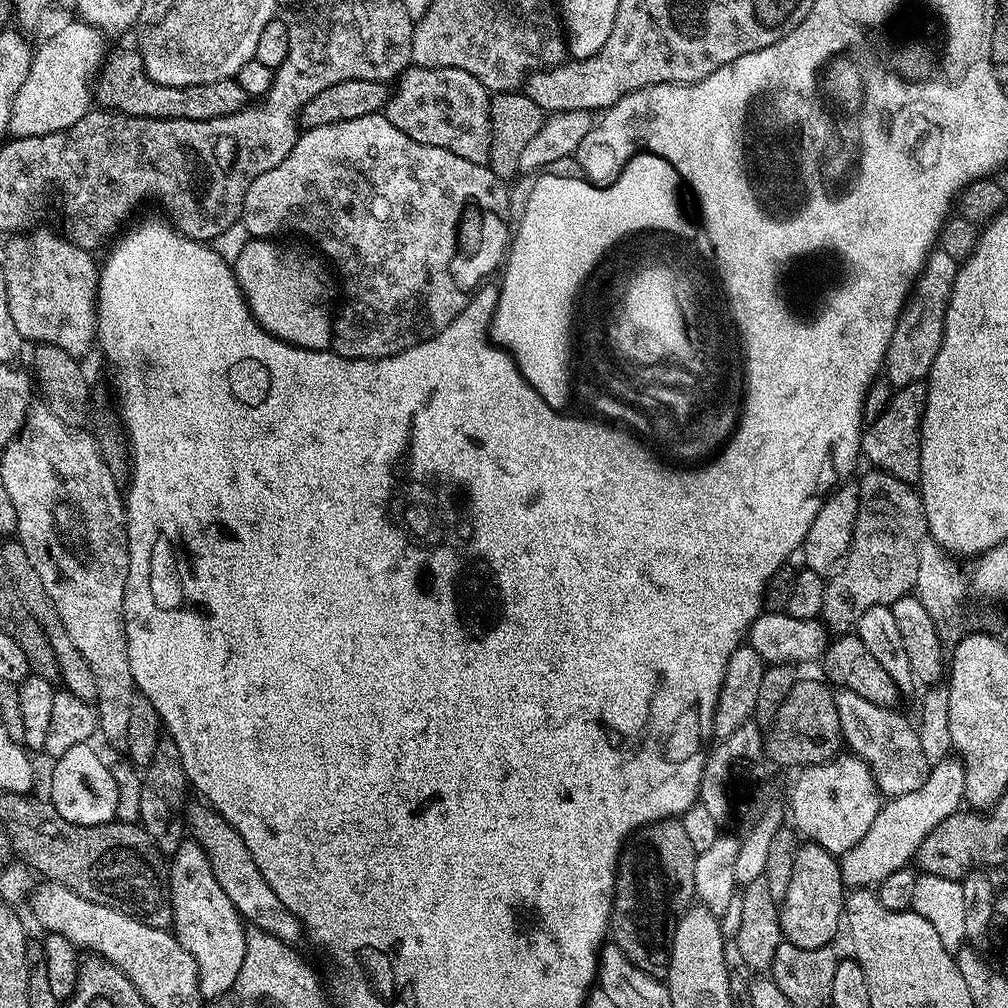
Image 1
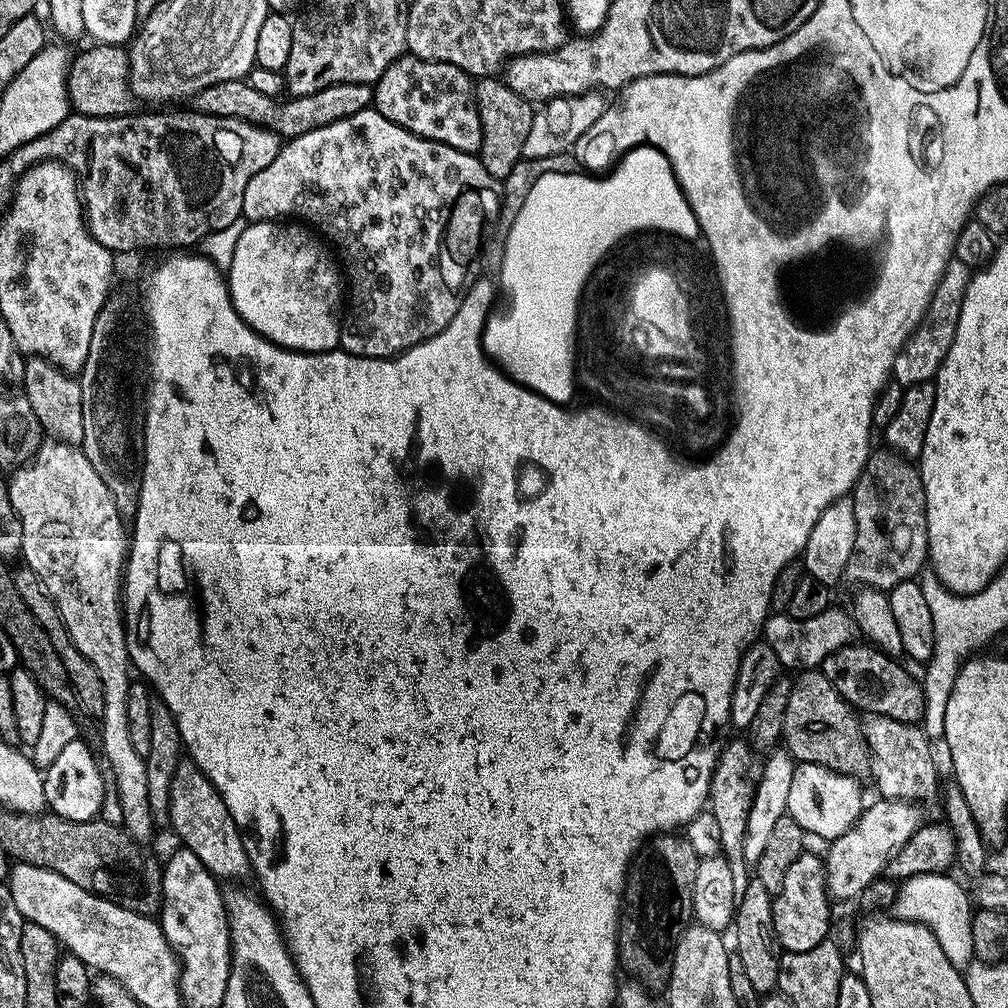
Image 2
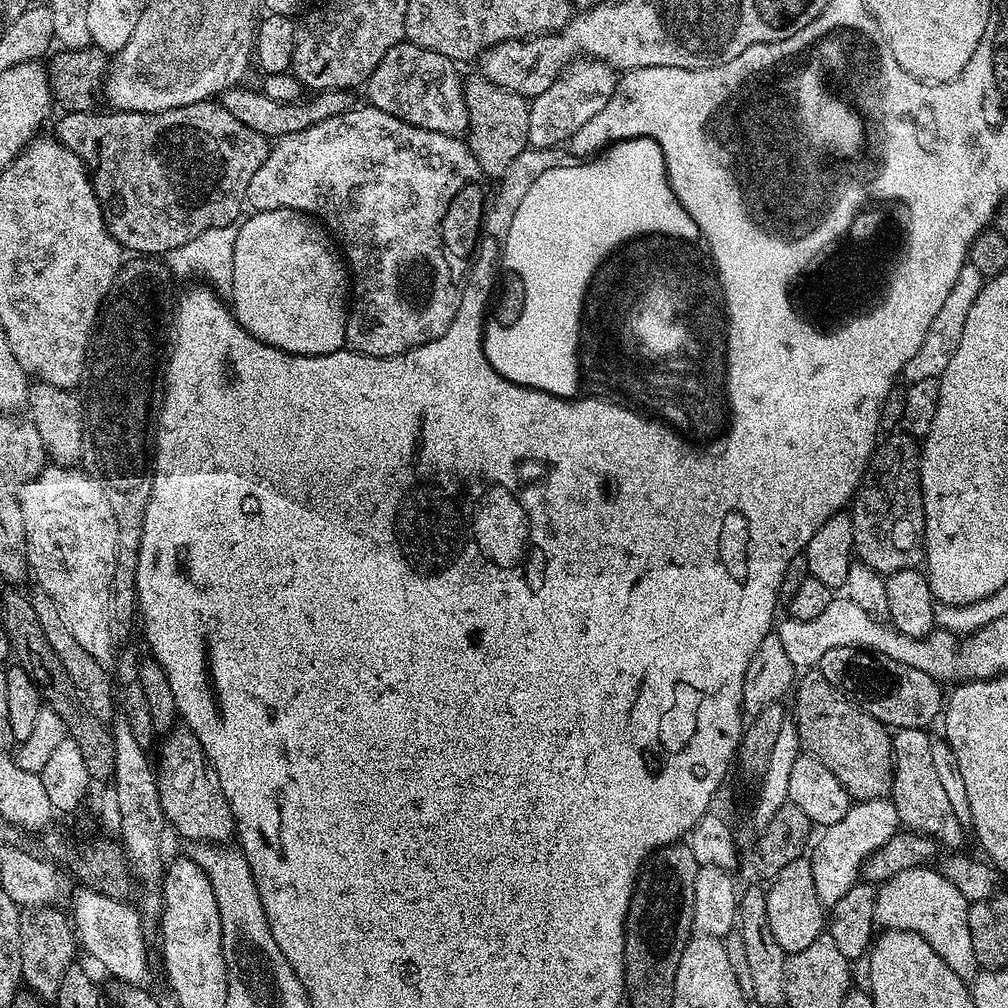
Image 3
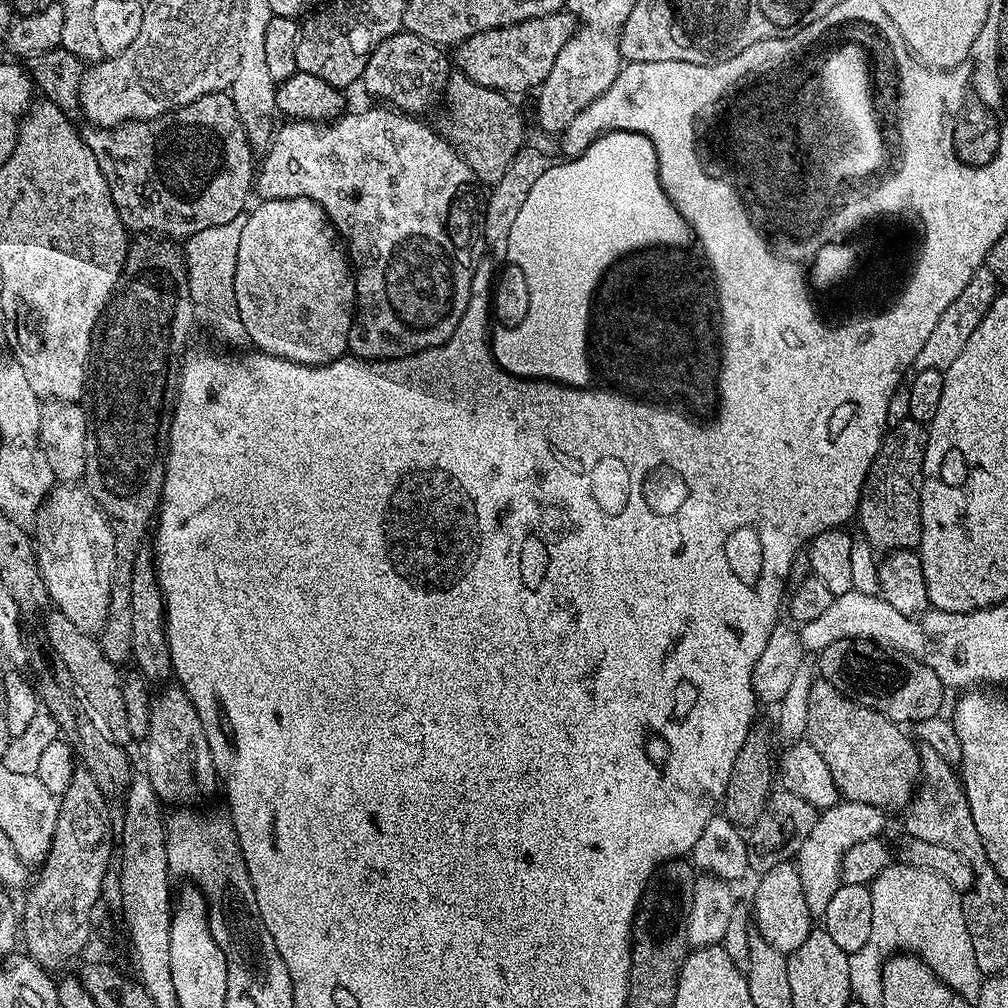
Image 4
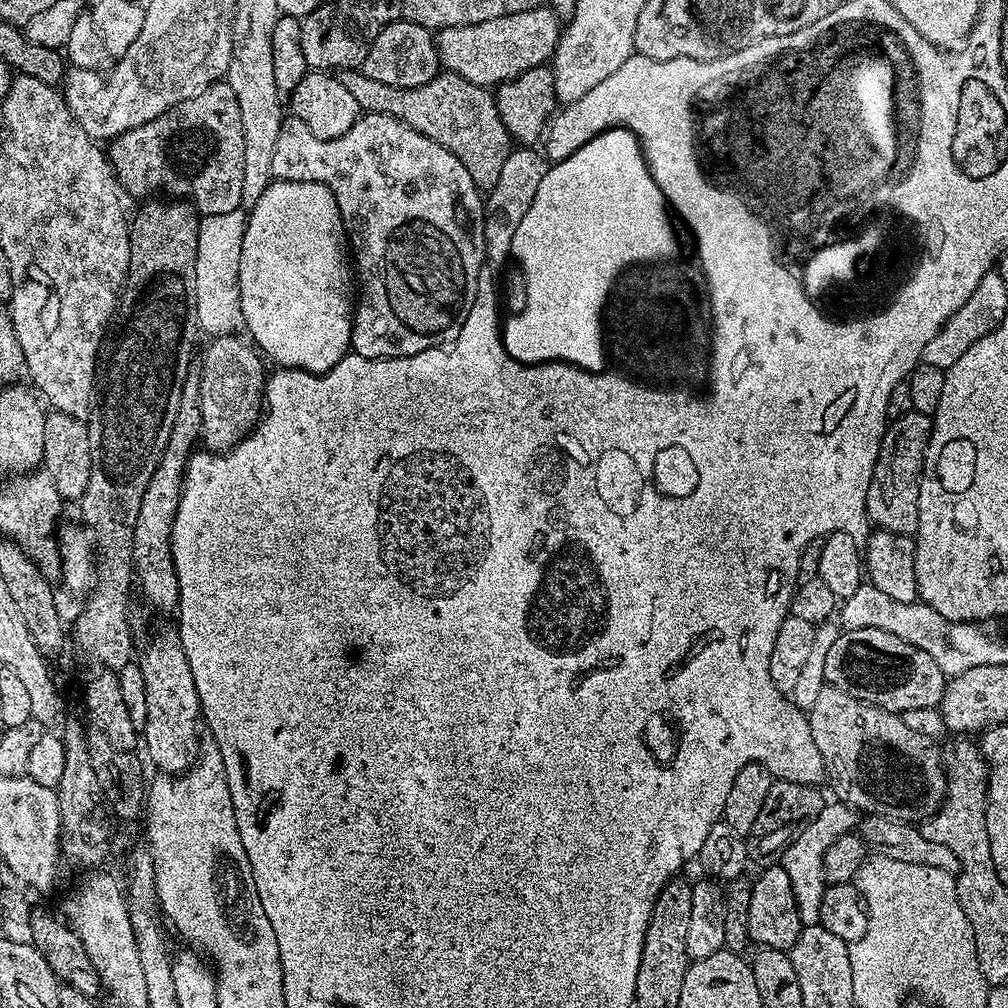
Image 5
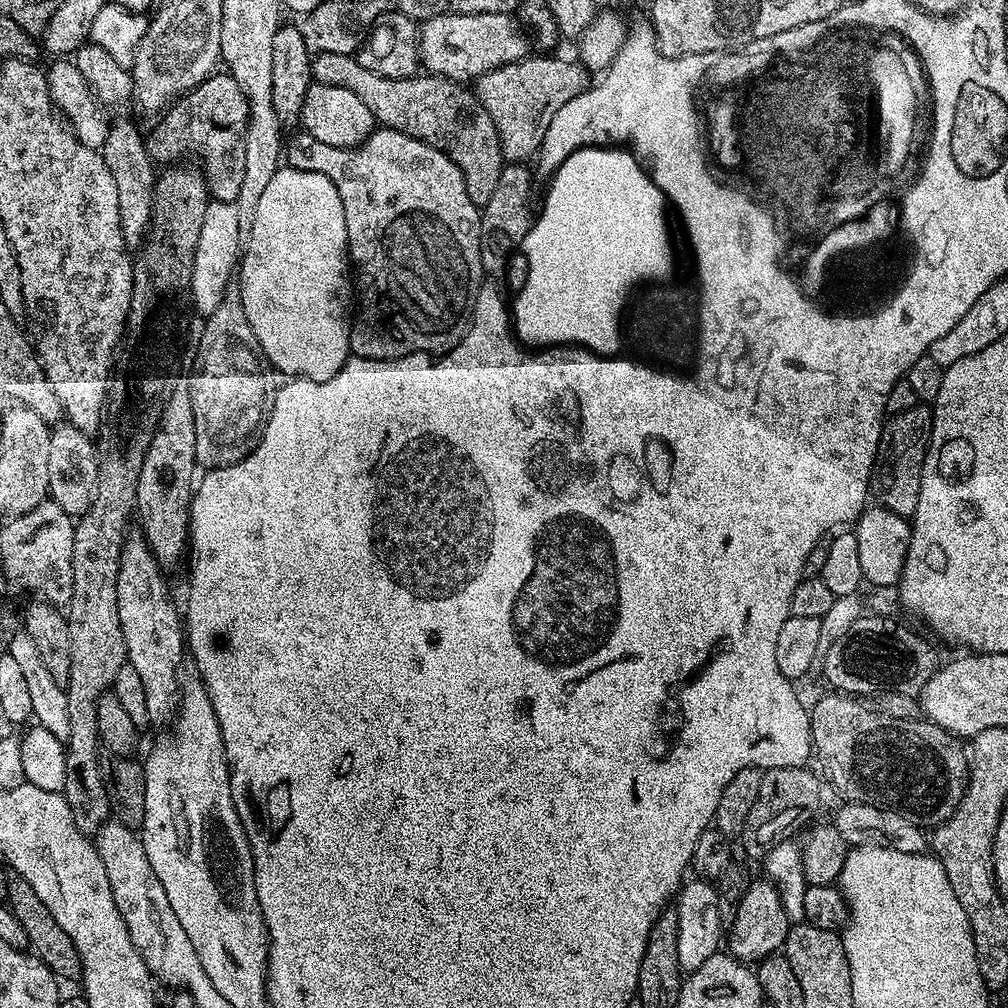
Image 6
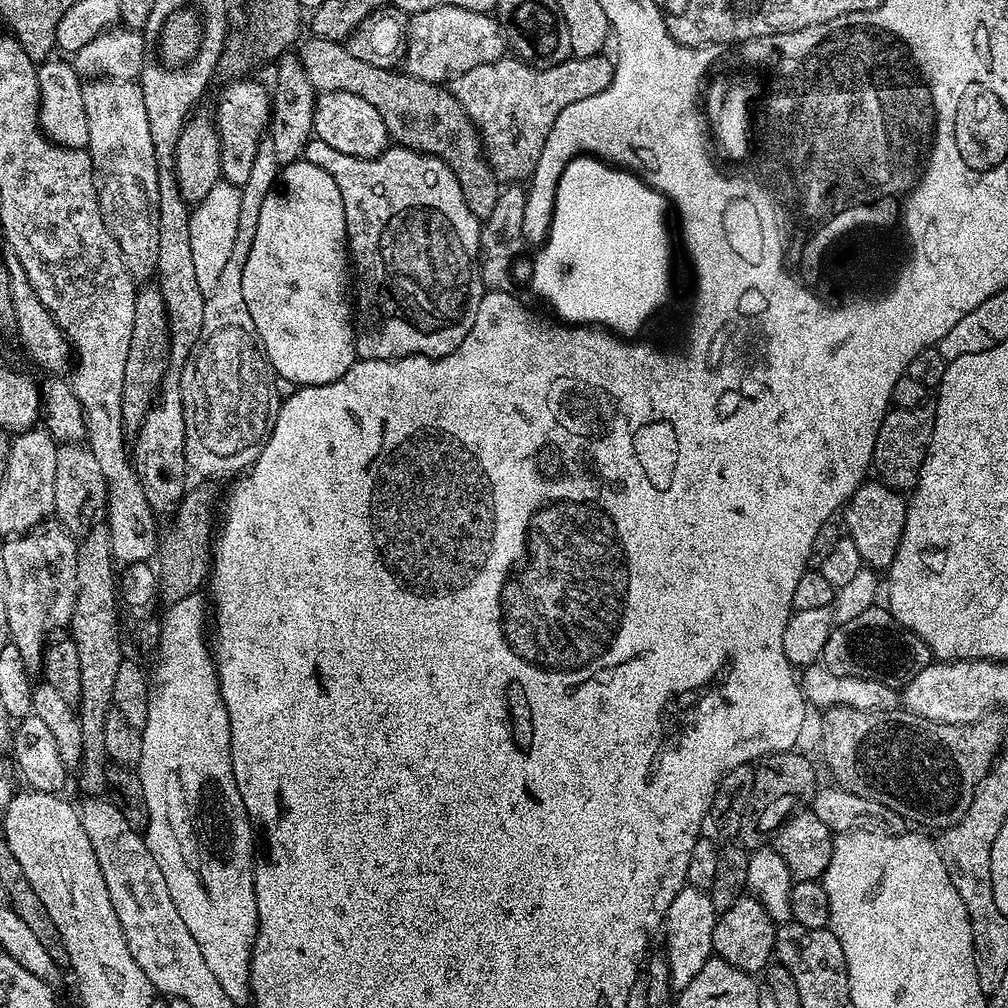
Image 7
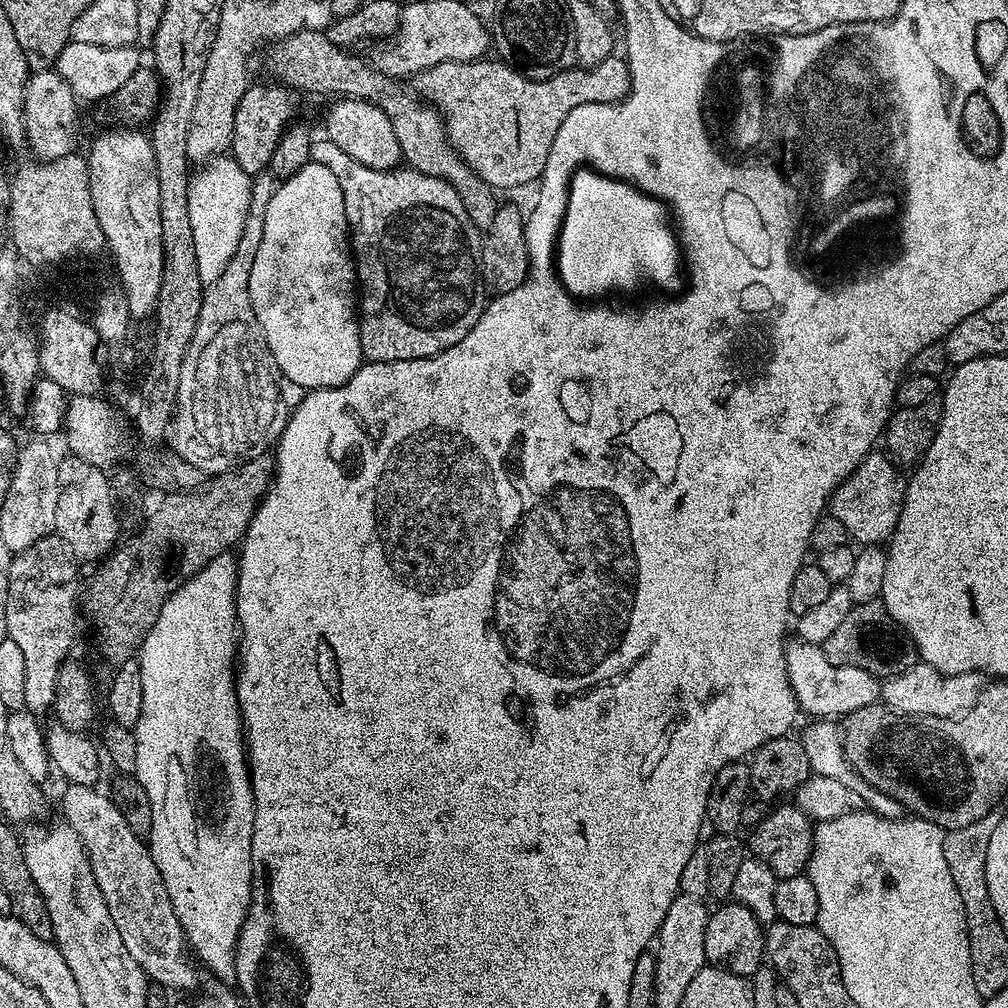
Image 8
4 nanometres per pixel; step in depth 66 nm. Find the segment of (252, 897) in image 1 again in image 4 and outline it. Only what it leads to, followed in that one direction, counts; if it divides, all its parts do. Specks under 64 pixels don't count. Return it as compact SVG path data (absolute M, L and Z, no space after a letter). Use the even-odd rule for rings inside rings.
M179 686L165 687L160 697L152 700L150 710L150 730L147 740L143 741L144 768L143 771L150 778L154 790L160 795L161 801L168 800L172 806L192 806L195 800L204 800L212 791L217 791L218 777L216 767L210 754L210 742L206 742L206 730L202 730L202 718L198 718L198 710L194 710L194 702Z

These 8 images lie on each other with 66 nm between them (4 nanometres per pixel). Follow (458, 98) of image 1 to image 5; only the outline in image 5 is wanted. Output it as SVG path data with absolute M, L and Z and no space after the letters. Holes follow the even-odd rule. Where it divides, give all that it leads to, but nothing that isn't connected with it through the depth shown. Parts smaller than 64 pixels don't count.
M403 18L390 22L377 34L367 45L363 60L362 70L366 78L374 78L374 82L386 82L386 86L399 88L422 86L434 79L442 68L433 33L421 24Z

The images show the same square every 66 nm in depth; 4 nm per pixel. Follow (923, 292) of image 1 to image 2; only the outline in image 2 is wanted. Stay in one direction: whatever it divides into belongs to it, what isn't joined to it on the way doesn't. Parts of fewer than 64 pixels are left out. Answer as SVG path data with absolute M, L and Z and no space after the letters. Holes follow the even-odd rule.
M949 260L942 278L932 295L928 312L922 323L916 327L912 337L902 346L898 358L892 363L891 379L901 386L926 382L935 377L937 370L942 366L950 346L954 342L954 330L960 317L960 303L970 279L970 269L961 260Z

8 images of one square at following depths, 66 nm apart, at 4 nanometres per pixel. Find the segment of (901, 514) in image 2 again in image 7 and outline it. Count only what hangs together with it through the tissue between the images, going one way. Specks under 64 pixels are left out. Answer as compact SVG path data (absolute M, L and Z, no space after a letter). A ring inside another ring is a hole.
M928 402L918 408L893 407L886 413L880 424L872 455L872 468L880 475L877 476L879 483L887 488L894 488L901 494L915 488L920 477L920 467L924 465L932 441L935 421L936 409Z

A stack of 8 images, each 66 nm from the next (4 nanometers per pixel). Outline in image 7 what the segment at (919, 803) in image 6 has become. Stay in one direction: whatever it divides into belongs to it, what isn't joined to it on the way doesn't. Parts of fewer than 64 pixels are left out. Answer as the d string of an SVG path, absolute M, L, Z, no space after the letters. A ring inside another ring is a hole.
M846 706L827 709L821 716L824 717L820 720L820 748L824 751L824 760L828 763L833 778L836 779L833 781L850 794L870 799L881 809L889 808L890 811L897 812L902 819L909 820L912 823L909 825L919 826L924 830L932 830L928 828L943 830L959 824L960 819L966 814L972 796L976 793L976 787L988 777L988 771L992 769L992 764L997 760L1000 749L1005 747L1006 744L1006 740L1004 740L1004 720L1000 717L1003 715L999 711L989 712L987 716L982 717L981 720L975 720L972 724L943 724L916 716L907 710L893 710L881 714L879 711L863 712L857 708L847 708Z

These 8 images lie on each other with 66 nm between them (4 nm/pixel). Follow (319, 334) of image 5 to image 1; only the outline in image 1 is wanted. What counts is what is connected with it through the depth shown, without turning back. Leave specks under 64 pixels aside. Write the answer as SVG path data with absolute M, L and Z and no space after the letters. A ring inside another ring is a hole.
M272 238L249 239L234 262L236 281L252 317L269 334L296 348L327 349L332 342L334 304L332 308L325 261L276 243L280 242Z

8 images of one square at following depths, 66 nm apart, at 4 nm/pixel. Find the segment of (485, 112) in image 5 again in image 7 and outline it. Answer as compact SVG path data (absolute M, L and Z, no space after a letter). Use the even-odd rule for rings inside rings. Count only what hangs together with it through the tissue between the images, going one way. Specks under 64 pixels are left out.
M315 35L309 39L299 45L298 55L306 70L306 78L310 78L310 86L314 86L317 93L349 92L358 94L358 98L366 98L366 102L370 102L370 106L382 114L389 137L399 147L425 152L450 166L458 178L458 186L462 186L466 206L470 206L480 221L485 221L494 209L502 184L488 164L484 146L480 143L480 133L451 91L440 84L415 80L400 70L370 66L370 62L354 58L354 54L350 54L341 41Z

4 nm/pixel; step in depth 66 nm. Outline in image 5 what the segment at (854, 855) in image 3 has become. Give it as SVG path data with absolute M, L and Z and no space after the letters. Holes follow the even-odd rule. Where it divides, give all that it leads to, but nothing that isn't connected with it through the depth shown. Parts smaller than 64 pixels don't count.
M839 802L825 803L824 808L818 814L813 824L804 825L804 829L796 835L792 843L783 849L782 867L790 878L790 886L794 890L796 906L800 911L800 923L819 924L820 906L826 887L824 874L824 855L829 846L840 836L847 836L857 827L858 812L855 808L849 808L847 804Z

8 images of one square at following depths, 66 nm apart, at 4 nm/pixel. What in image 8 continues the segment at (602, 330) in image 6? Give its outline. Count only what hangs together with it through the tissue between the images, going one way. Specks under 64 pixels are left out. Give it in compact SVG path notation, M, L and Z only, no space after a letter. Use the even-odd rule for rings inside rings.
M591 170L572 176L554 259L561 284L577 298L604 298L607 292L628 292L643 280L660 288L672 288L679 275L675 269L676 248L672 248L672 236L664 228L664 216L656 208L656 197Z

